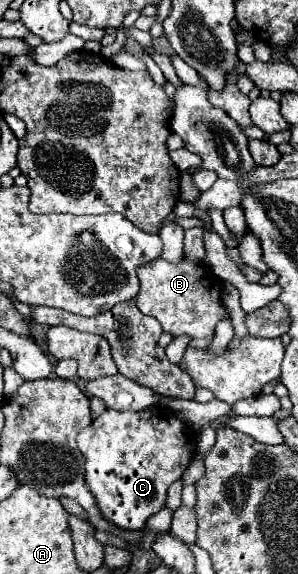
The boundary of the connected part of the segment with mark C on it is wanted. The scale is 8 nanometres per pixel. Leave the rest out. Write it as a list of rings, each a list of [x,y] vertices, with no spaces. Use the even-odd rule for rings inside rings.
[[[149,408],[143,412],[119,412],[119,410],[105,410],[99,418],[95,418],[79,436],[77,436],[79,450],[85,456],[85,480],[87,488],[97,498],[97,506],[109,522],[123,530],[143,530],[149,516],[159,512],[165,504],[167,488],[181,480],[181,474],[189,466],[195,456],[193,436],[189,426],[185,426],[171,410],[163,408]]]

